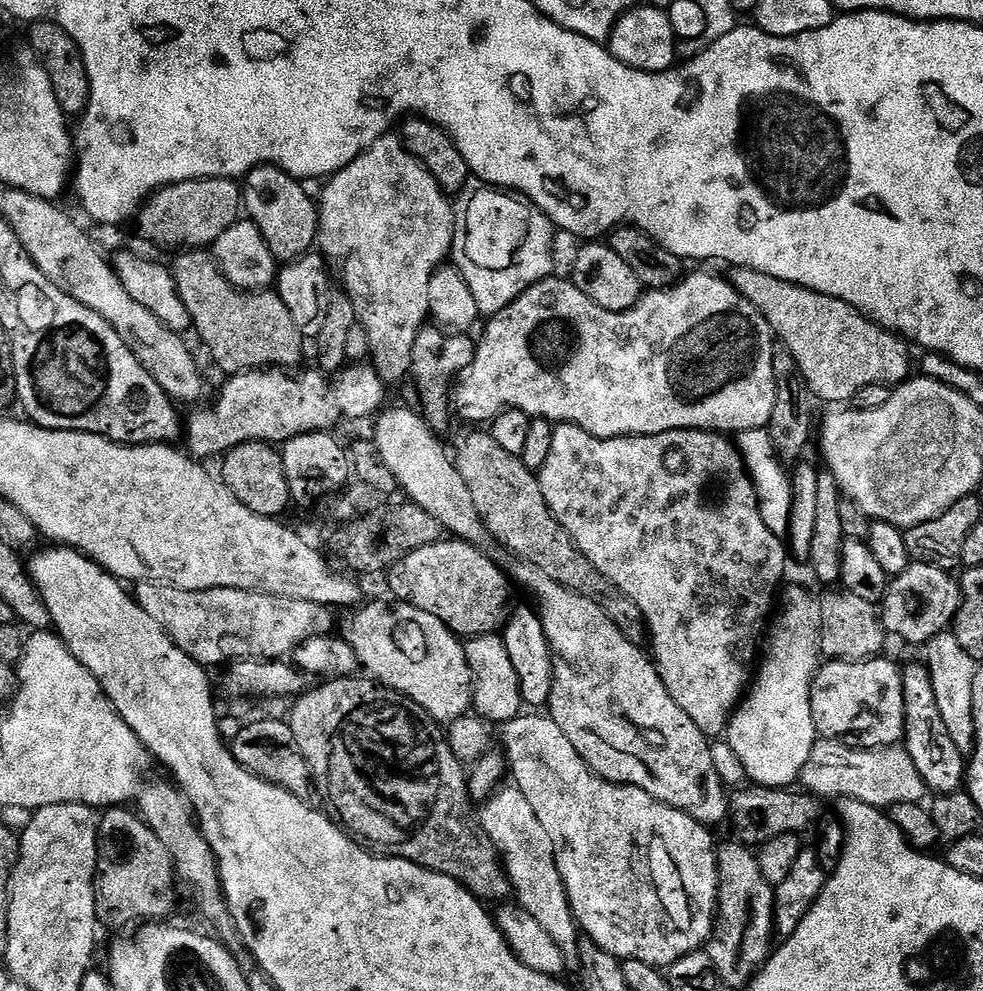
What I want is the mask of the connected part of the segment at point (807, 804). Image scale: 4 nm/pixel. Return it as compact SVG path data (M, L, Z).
M752 786L749 789L749 792L737 791L730 800L730 824L736 827L735 839L739 843L763 846L782 834L800 836L807 828L815 829L825 819L823 818L825 801L807 790L796 792L797 790L786 788L759 786Z

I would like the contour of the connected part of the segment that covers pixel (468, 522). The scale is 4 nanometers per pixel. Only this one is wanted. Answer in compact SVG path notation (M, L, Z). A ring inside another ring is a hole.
M390 408L375 417L374 443L382 462L386 462L386 470L394 474L399 491L405 492L411 503L426 510L426 514L430 514L430 518L434 518L449 537L487 549L493 543L492 535L486 530L482 518L478 518L478 510L474 510L474 502L470 498L470 488L462 482L455 459L440 441L443 439L432 431L419 411Z

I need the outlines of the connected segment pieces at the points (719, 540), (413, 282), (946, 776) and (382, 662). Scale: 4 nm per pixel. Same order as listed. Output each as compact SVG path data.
M556 424L550 455L546 457L546 466L542 466L538 474L542 486L542 498L546 498L550 514L558 518L566 534L570 534L570 538L576 543L581 554L592 563L594 570L598 570L598 574L602 574L619 592L626 594L636 603L640 616L644 619L650 644L652 640L650 659L656 665L657 674L662 678L670 698L674 698L674 702L678 702L678 706L682 706L682 710L690 714L690 722L694 722L694 726L698 726L698 730L702 730L709 738L720 738L725 735L730 713L739 705L749 687L750 677L758 660L756 635L760 631L760 635L765 631L773 615L772 603L775 600L777 603L778 593L781 591L780 583L784 580L784 571L788 568L788 560L790 561L790 552L785 541L775 536L766 526L766 522L762 522L760 499L756 497L756 487L748 477L744 456L740 453L739 447L728 440L731 439L727 435L701 432L694 428L683 428L653 436L619 436L603 440L582 430L577 424Z
M389 134L378 139L371 144L364 152L360 153L350 166L346 166L341 172L335 172L327 181L324 193L318 196L318 207L320 210L320 235L318 237L318 248L325 260L333 269L340 271L340 280L344 283L343 291L352 299L352 305L356 311L356 319L366 330L366 338L370 338L370 364L375 368L376 373L382 377L385 382L400 380L403 376L407 377L412 370L412 351L414 342L418 338L421 328L425 327L430 313L430 278L445 263L448 251L452 248L452 239L458 236L458 216L452 213L452 204L449 197L434 182L430 170L415 160L411 154L405 150L404 143L397 135Z
M923 663L904 664L904 739L902 747L910 754L910 762L914 762L918 774L922 774L922 782L929 793L945 796L951 792L961 791L966 780L965 753L954 746L950 734L946 734L946 722L942 722L942 713L938 710L938 702L934 702L934 690L930 682L930 674Z
M366 604L347 611L341 626L340 623L338 626L342 630L341 639L354 650L363 671L375 683L399 693L437 723L447 724L467 715L472 703L472 671L465 656L463 641L438 618L418 610L412 604Z

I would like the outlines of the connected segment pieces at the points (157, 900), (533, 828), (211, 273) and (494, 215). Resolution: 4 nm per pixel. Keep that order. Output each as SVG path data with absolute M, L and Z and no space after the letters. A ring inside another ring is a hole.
M113 806L98 820L96 834L96 918L108 928L160 922L176 904L178 877L161 838L131 807Z
M506 786L494 792L481 808L482 814L479 813L478 819L495 846L497 856L511 882L515 901L528 914L533 915L542 930L557 943L568 967L577 967L581 942L579 924L573 916L565 884L558 872L553 839L543 828L538 814L531 809L526 796L515 786Z
M184 250L170 271L178 294L192 319L194 332L208 347L212 360L224 374L257 370L292 370L304 356L305 337L300 335L286 302L275 290L242 292L220 273L208 250Z
M492 186L481 189L481 192L473 194L464 216L462 212L464 261L459 261L458 267L470 286L470 294L474 294L474 302L478 302L481 317L491 318L506 310L506 306L514 303L530 286L553 275L551 252L554 225L541 208L511 191L497 190Z

